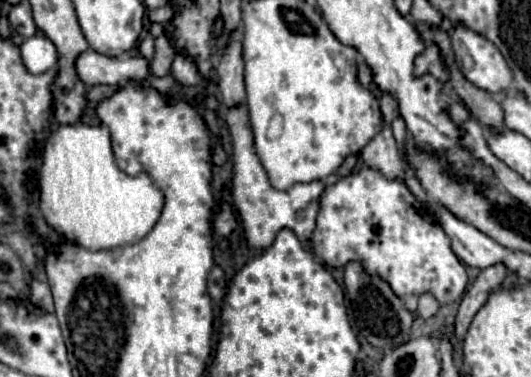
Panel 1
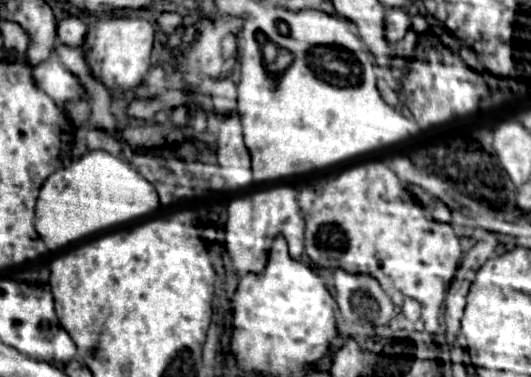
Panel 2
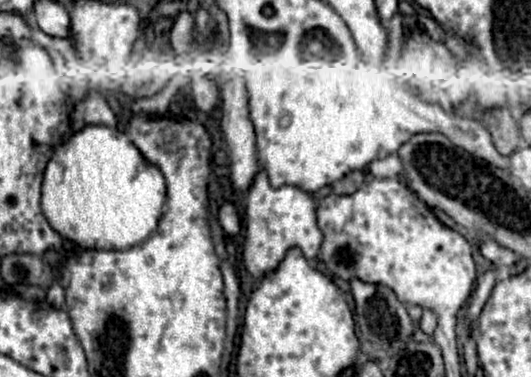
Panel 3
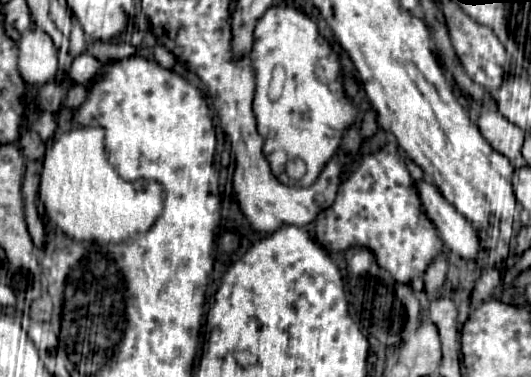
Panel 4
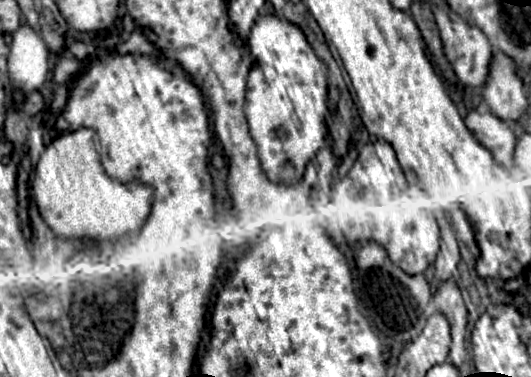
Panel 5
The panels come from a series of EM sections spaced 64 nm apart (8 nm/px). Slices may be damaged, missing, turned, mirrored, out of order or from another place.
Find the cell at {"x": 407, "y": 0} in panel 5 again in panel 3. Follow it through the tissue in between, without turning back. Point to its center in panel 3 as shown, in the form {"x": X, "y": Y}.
{"x": 388, "y": 5}

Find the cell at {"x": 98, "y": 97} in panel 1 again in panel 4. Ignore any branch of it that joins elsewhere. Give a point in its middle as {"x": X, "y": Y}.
{"x": 77, "y": 94}

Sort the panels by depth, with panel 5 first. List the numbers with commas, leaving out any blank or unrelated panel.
5, 4, 1, 3, 2

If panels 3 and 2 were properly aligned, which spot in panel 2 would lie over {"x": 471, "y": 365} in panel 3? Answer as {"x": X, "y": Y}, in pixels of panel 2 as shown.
{"x": 456, "y": 347}

